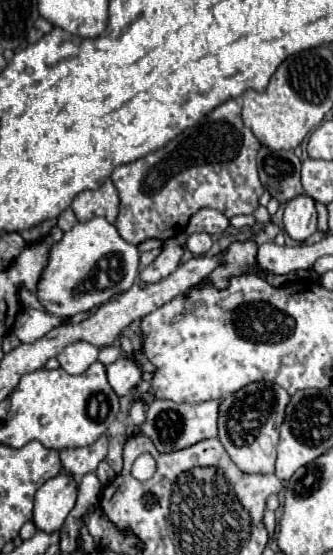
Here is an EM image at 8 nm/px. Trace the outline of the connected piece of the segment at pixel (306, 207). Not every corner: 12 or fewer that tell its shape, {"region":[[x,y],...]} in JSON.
{"region":[[309,195],[285,205],[285,231],[303,243],[317,231]]}

